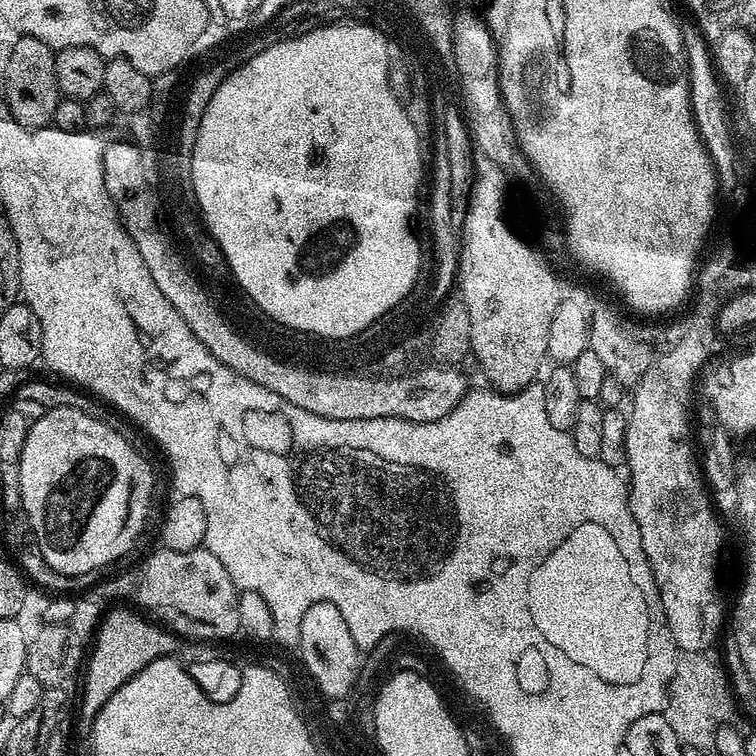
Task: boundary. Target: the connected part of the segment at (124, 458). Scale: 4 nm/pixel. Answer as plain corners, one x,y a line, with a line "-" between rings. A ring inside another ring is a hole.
50,408
34,422
30,434
26,438
26,446
22,446
20,459
20,497
24,503
23,515
28,515
28,524
31,535
35,536
36,544
40,548
42,558
54,570
67,576
81,576
87,572
100,572
107,564
115,562
119,556
124,556
132,548
132,543
140,536
144,528
144,519
148,516
148,507
152,504
152,468
132,449
132,444
115,428
106,426
92,417
90,412
74,410
73,408

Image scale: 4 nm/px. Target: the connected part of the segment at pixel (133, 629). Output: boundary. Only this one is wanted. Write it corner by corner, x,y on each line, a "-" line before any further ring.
116,606
111,609
99,621
98,627
95,629
94,637
96,641
90,644
90,655
86,660
86,667
82,672
82,692
84,688
84,697
80,700
80,721
76,724
76,732
84,738
91,737
92,727
96,721
96,716
102,710
102,706
106,706
106,702
111,698
117,690
122,687
130,678
134,678
134,674
138,674
150,662
167,657
168,652
172,648
172,636
164,628
159,628
156,624
151,624
144,616
139,616
136,612
131,612
131,607

